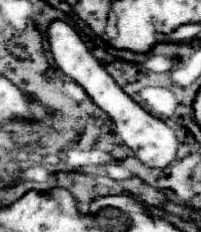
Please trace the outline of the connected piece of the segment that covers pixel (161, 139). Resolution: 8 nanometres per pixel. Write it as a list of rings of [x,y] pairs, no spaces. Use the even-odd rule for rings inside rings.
[[[56,20],[56,22],[50,24],[48,42],[50,42],[50,52],[54,54],[54,60],[56,60],[58,68],[66,76],[76,80],[88,92],[88,96],[112,118],[116,134],[120,134],[122,142],[130,150],[134,150],[134,154],[140,158],[140,162],[144,162],[150,168],[166,168],[176,158],[178,140],[176,140],[174,130],[170,126],[166,126],[162,120],[148,114],[130,96],[126,96],[122,92],[122,88],[114,82],[114,78],[104,70],[104,66],[100,66],[100,62],[88,52],[88,48],[80,40],[80,36],[66,22]]]

